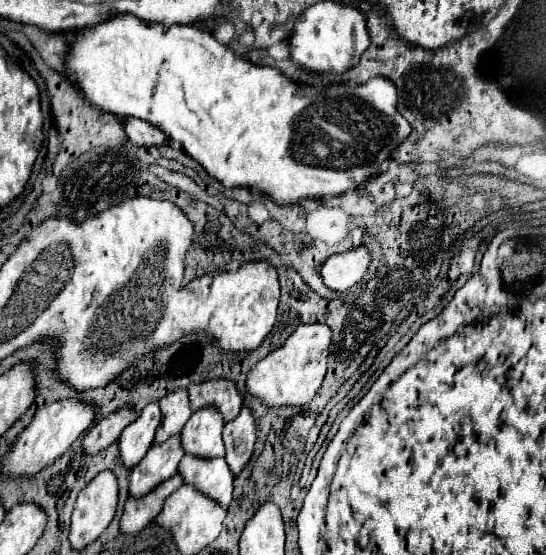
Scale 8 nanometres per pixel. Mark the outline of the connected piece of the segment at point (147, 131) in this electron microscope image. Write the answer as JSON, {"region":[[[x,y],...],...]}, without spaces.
{"region":[[[126,119],[124,121],[124,131],[128,135],[128,139],[132,141],[132,145],[136,147],[162,147],[162,145],[168,145],[168,137],[152,127],[150,123],[142,121],[142,119]]]}

